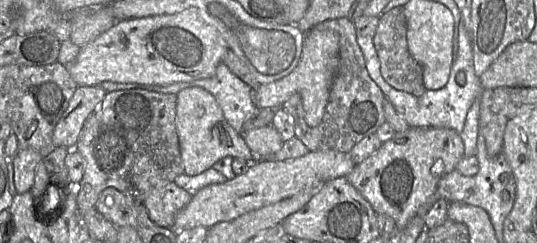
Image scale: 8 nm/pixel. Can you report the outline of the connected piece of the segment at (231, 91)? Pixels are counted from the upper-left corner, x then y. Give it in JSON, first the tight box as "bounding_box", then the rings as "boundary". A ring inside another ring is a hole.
{"bounding_box":[100,63,257,135],"boundary":[[[219,63],[216,67],[215,74],[210,78],[199,79],[190,82],[176,82],[170,85],[149,85],[149,84],[137,84],[137,83],[119,83],[106,81],[100,84],[100,86],[106,92],[112,92],[116,90],[129,90],[129,89],[144,89],[148,91],[159,92],[163,94],[175,94],[177,95],[181,90],[189,87],[201,87],[211,93],[219,104],[226,121],[230,126],[240,135],[243,135],[243,124],[249,119],[256,111],[257,107],[254,103],[252,89],[244,83],[239,77],[237,77],[224,63]]]}

